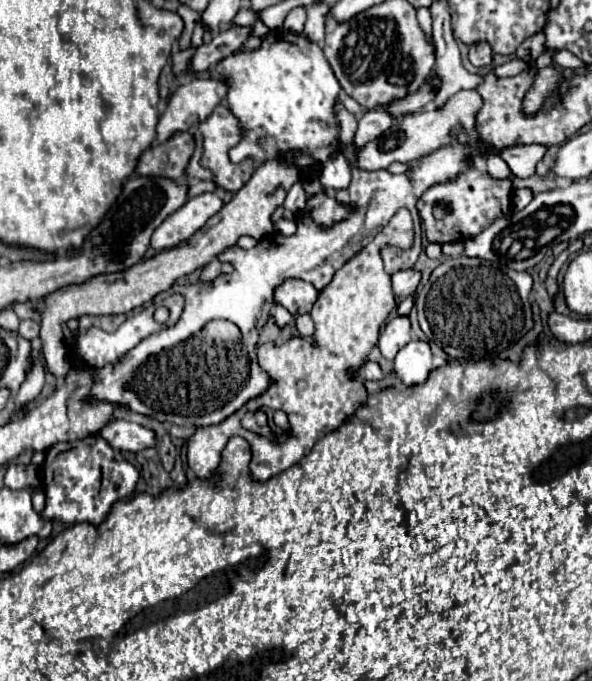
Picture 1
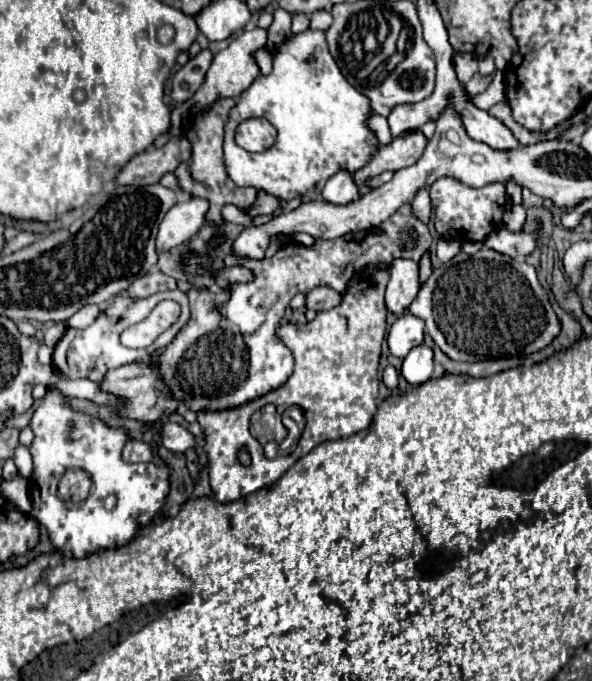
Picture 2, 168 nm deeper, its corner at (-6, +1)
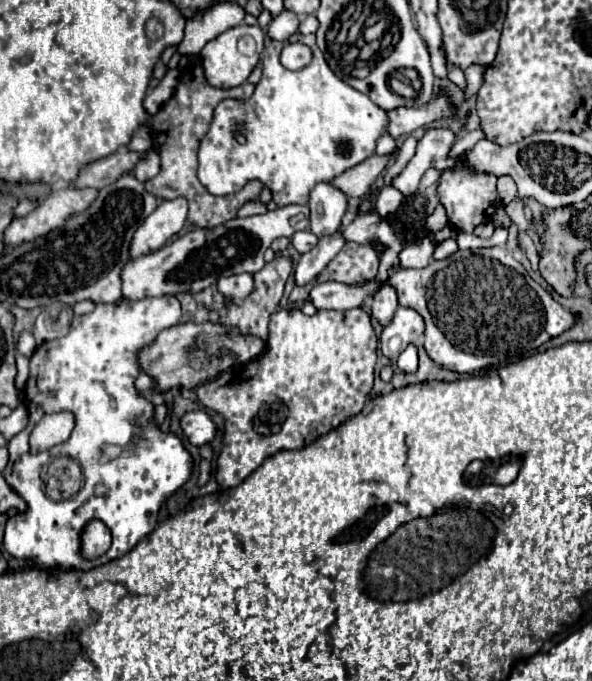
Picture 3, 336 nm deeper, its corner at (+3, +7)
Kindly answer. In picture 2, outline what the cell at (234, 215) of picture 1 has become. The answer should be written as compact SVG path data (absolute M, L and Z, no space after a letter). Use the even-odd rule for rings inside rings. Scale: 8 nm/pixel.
M264 190L258 192L258 200L252 204L250 214L258 216L258 214L272 214L274 210L278 210L278 198L266 194Z

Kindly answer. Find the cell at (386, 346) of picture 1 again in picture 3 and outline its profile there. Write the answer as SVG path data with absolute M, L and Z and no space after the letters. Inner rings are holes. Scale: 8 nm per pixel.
M399 306L393 320L383 328L381 334L383 354L395 360L407 348L407 344L415 344L421 340L423 330L425 330L423 318L415 310Z

